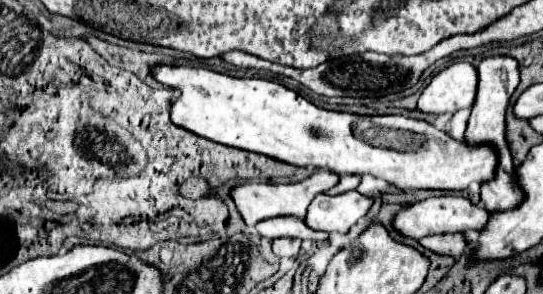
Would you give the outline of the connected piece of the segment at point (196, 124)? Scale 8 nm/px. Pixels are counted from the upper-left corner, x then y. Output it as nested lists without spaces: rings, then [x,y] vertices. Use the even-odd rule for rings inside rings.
[[[154,66],[152,72],[158,82],[174,88],[176,92],[170,110],[172,122],[218,144],[258,152],[302,168],[330,168],[336,174],[372,174],[396,184],[400,190],[464,190],[470,184],[484,184],[496,176],[498,152],[492,144],[472,146],[466,140],[456,140],[444,130],[434,128],[426,120],[416,120],[402,114],[360,116],[350,112],[324,110],[278,82],[260,78],[234,78],[204,68]]]

